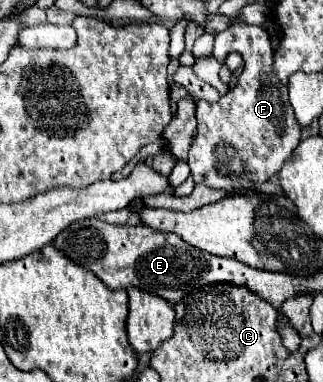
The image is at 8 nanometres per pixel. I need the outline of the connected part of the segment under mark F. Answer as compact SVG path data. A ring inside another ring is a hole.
M238 23L224 33L218 33L214 41L214 57L220 59L230 51L242 55L244 69L238 77L236 87L230 89L216 103L206 103L206 101L196 103L198 127L188 151L188 165L192 169L192 177L196 183L202 183L212 189L228 189L234 193L244 193L252 189L252 183L264 183L272 175L278 175L282 163L286 163L286 159L298 145L302 129L298 127L298 123L294 123L294 109L288 103L288 87L282 85L274 73L274 61L272 61L274 49L268 31L258 25Z

